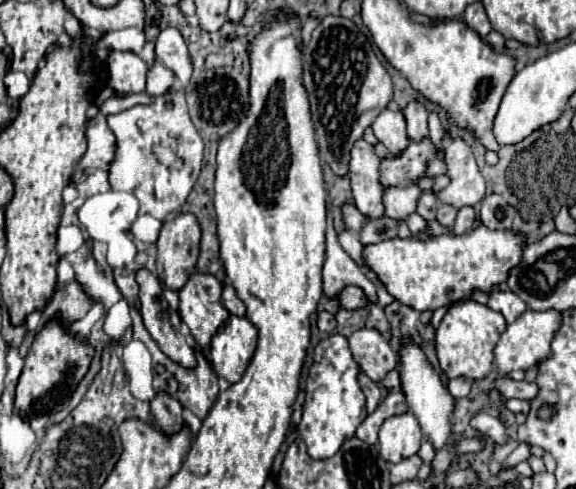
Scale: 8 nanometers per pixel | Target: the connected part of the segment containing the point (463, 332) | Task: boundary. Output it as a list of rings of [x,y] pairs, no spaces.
[[[472,298],[458,300],[456,304],[452,304],[436,330],[436,354],[442,372],[448,378],[458,378],[458,376],[466,376],[472,380],[486,378],[494,360],[492,350],[500,338],[500,332],[504,330],[506,330],[506,320],[504,316],[500,316],[500,312],[494,312],[492,308]]]

